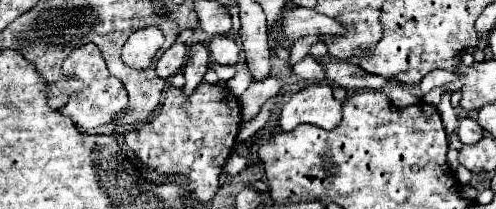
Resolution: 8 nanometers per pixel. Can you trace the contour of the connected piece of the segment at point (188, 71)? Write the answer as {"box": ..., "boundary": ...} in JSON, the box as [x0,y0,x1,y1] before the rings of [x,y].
{"box":[182,42,208,96],"boundary":[[[196,42],[196,44],[190,46],[188,60],[186,60],[184,68],[182,68],[182,74],[186,78],[186,84],[184,84],[182,92],[186,96],[196,90],[196,86],[202,82],[206,70],[208,70],[208,50],[206,50],[206,46],[202,46],[202,44]]]}

